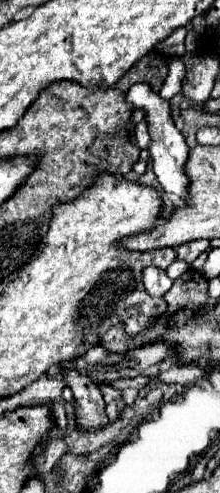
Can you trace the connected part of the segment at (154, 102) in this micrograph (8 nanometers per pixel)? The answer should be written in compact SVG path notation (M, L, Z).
M133 84L127 92L127 100L135 108L145 110L145 120L149 124L149 134L151 134L149 154L151 154L151 160L153 160L153 172L157 176L157 182L161 184L161 188L165 192L179 196L183 202L189 200L189 194L187 194L189 176L185 172L185 164L187 164L187 158L189 158L189 146L185 144L183 134L173 124L173 118L171 118L171 112L169 112L169 100L161 100L159 94L149 90L149 84Z

